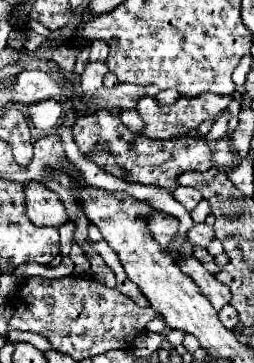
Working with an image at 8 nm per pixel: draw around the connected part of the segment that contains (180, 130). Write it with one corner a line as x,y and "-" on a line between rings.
202,93
198,97
192,97
192,99
180,97
172,105
164,105
164,103
160,103
158,99
152,99
152,97
142,97
136,105
136,111
138,111
140,119
144,121
142,133
148,135
150,139
166,141
166,139
172,139
172,137
178,137
178,135
186,135
190,129
198,129
200,123
206,121
206,119
220,117
220,113
226,111
230,103
232,103
230,95
222,97
222,95
212,95
212,93

